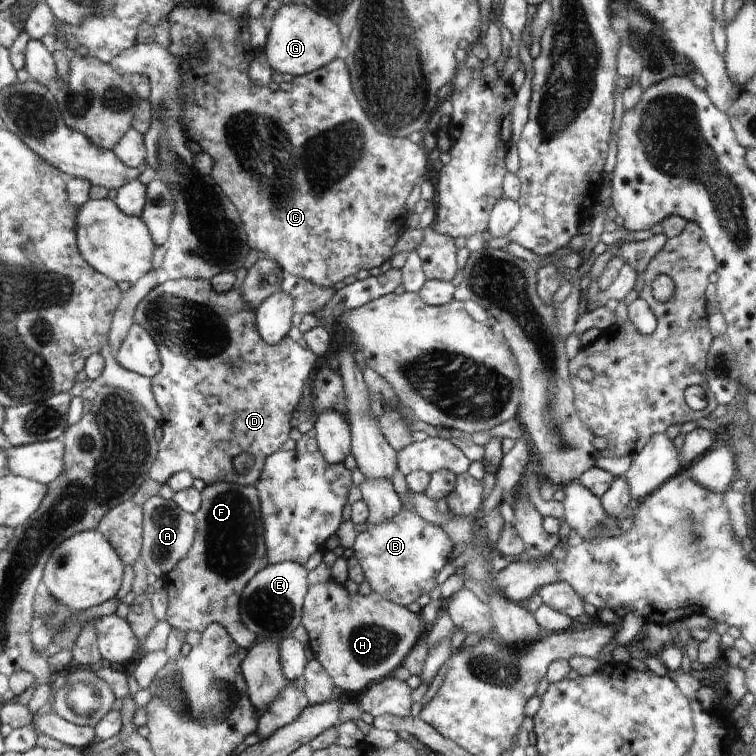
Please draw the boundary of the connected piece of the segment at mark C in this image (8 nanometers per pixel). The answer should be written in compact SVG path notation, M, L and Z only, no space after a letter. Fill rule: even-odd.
M211 2L205 4L182 4L175 6L168 13L168 22L170 22L171 43L168 47L175 54L180 54L180 58L188 58L190 60L188 74L185 77L187 86L188 104L187 104L187 130L191 134L192 140L200 144L204 153L208 153L214 162L211 177L223 190L224 194L235 204L236 210L239 211L243 221L243 227L246 232L247 242L250 248L256 249L259 253L265 254L274 262L279 263L283 267L283 271L288 275L299 276L314 286L320 288L332 288L340 286L340 282L349 283L353 279L358 279L366 274L368 270L379 270L387 268L392 258L396 258L394 246L398 242L401 231L415 221L413 211L408 210L408 202L412 202L412 190L416 190L416 186L422 186L424 182L430 180L430 168L433 165L433 158L428 156L424 146L412 142L412 138L402 138L380 134L371 120L366 116L364 110L360 106L356 95L354 94L350 74L346 68L345 59L342 55L330 61L322 69L315 72L305 74L304 76L294 77L290 82L290 90L282 92L281 89L268 90L266 86L258 86L250 80L248 76L248 68L250 68L250 56L254 52L260 54L258 49L250 44L250 28L248 28L248 13L240 18L235 15L224 14L218 10Z

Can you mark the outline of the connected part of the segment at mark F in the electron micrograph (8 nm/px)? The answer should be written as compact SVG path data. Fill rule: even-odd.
M224 481L206 485L195 518L200 518L200 534L196 534L196 546L191 546L192 554L163 577L168 592L165 619L172 628L183 632L201 633L212 623L220 624L236 644L250 649L258 636L242 621L240 604L243 590L257 572L269 565L257 488Z

